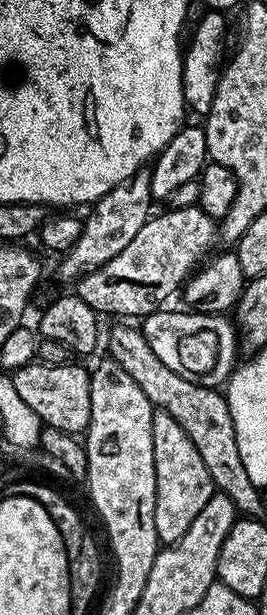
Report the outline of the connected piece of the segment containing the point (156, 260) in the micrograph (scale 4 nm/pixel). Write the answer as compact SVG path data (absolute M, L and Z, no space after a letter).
M197 204L167 210L148 218L124 251L76 281L74 293L97 314L147 317L160 309L174 292L176 295L192 270L202 261L206 255L205 248L216 239L216 221Z

